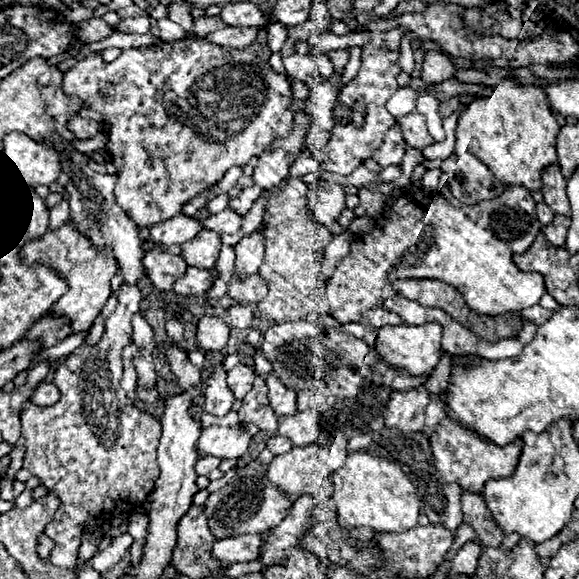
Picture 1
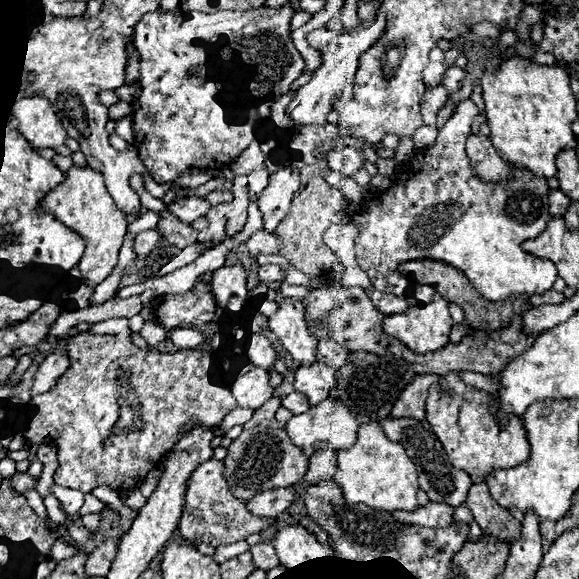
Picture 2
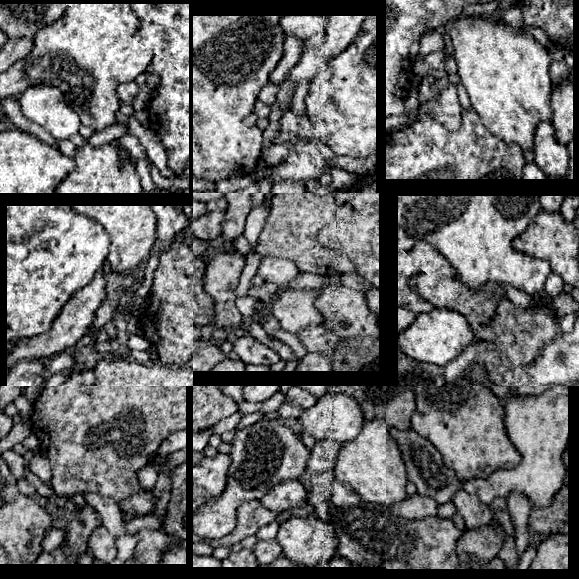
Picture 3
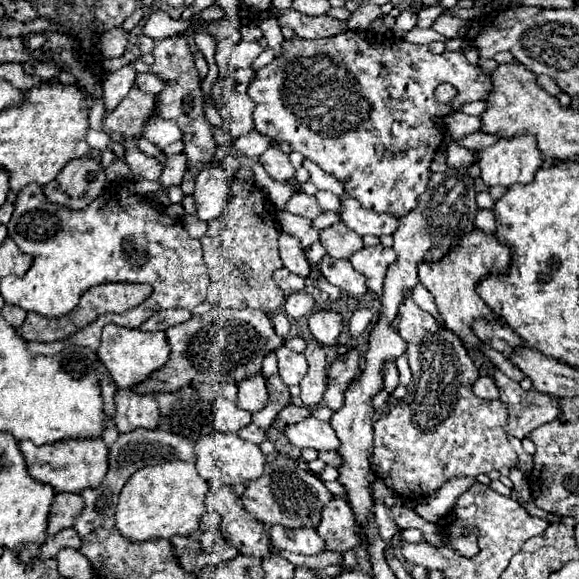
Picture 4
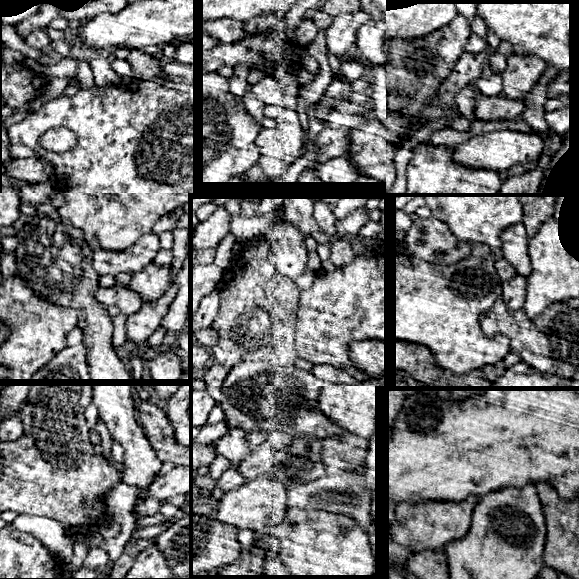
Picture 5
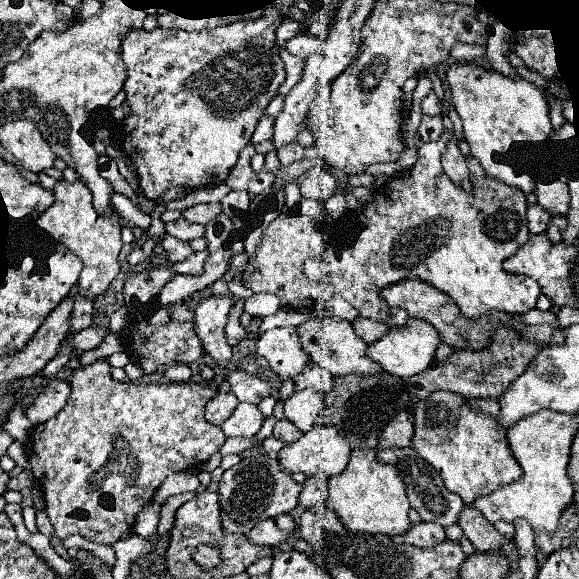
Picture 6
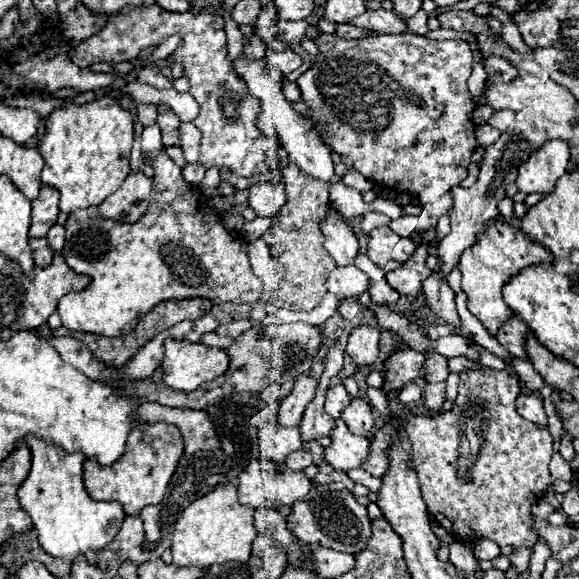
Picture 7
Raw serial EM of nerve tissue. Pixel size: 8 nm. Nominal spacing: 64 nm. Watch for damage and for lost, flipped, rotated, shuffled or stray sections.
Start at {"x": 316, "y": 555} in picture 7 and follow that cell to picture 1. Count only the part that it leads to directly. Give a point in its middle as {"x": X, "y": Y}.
{"x": 247, "y": 548}

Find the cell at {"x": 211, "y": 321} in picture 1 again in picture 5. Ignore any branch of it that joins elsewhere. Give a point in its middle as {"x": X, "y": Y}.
{"x": 167, "y": 368}

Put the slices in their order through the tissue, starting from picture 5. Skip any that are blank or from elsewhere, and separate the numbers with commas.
5, 4, 1, 7, 2, 6, 3

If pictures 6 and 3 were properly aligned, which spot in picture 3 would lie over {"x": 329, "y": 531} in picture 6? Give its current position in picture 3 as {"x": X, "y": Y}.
{"x": 335, "y": 501}

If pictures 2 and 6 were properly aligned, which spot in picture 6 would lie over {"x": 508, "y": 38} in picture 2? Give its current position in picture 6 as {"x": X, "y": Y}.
{"x": 481, "y": 59}

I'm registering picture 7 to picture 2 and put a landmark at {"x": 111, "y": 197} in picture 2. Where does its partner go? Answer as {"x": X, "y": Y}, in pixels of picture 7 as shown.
{"x": 473, "y": 240}

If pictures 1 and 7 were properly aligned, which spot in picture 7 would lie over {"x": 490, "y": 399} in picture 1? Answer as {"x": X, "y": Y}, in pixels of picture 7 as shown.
{"x": 113, "y": 422}

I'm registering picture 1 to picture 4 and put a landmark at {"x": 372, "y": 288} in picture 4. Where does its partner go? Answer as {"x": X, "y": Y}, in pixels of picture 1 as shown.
{"x": 165, "y": 295}

